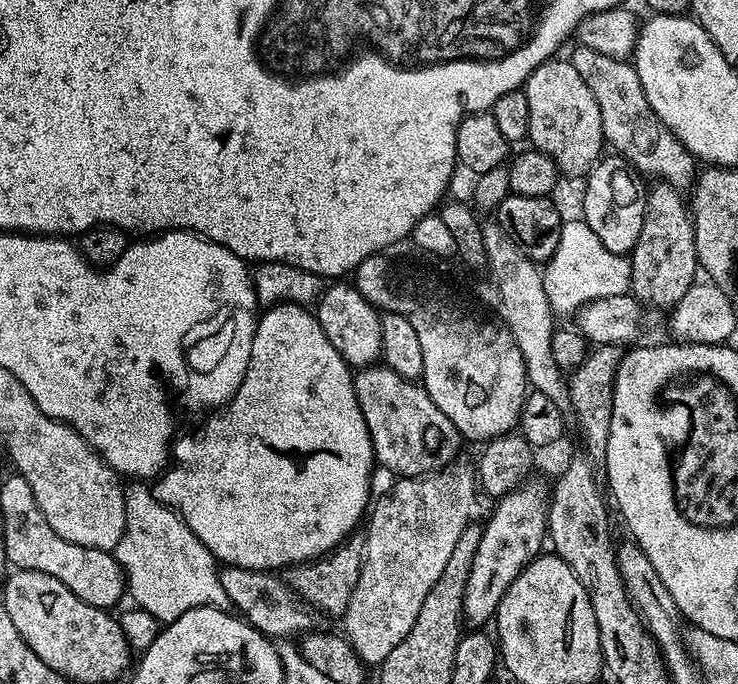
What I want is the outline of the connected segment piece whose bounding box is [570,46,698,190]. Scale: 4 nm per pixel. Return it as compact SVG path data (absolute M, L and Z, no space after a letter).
M581 46L574 48L570 59L582 82L586 82L590 94L594 94L594 102L598 102L598 114L602 114L602 130L607 147L615 155L624 157L637 173L656 176L652 178L667 182L679 190L691 189L698 175L698 161L664 125L662 118L654 114L650 102L646 102L646 90L642 90L635 63L627 59L610 58Z

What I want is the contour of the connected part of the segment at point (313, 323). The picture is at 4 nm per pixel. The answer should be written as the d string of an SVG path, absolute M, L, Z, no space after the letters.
M273 304L265 307L263 311L259 313L256 326L251 330L250 337L252 339L252 345L249 348L249 359L253 362L253 365L250 369L248 380L245 380L244 387L241 387L239 393L236 395L236 404L233 404L229 411L224 411L221 415L216 416L215 420L212 420L209 429L200 432L200 436L196 436L193 440L178 440L176 443L173 443L172 452L176 456L180 456L180 465L168 468L159 477L158 483L160 485L155 485L154 492L157 497L163 498L165 501L173 502L172 500L176 500L177 505L175 504L175 507L178 509L178 515L184 519L186 526L190 526L190 530L199 538L202 546L206 546L206 550L210 550L210 554L215 556L221 565L234 568L249 568L250 570L258 570L259 572L272 572L273 570L283 570L293 564L302 564L309 560L322 557L332 551L333 548L337 548L340 544L343 544L349 536L357 531L356 523L360 519L360 523L365 519L366 513L370 508L368 495L372 492L372 464L374 468L374 457L372 455L372 434L368 430L366 418L362 416L362 410L360 409L356 391L354 390L354 382L352 381L354 375L353 369L344 361L340 352L334 346L330 346L330 338L326 338L326 334L322 334L322 326L316 321L315 315L307 307L299 304Z

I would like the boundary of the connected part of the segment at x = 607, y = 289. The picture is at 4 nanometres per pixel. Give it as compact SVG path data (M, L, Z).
M583 218L565 219L560 225L558 250L554 250L546 262L543 273L546 298L550 298L550 306L557 317L564 318L598 298L625 295L632 283L632 261L627 255L606 250L598 234L590 230Z

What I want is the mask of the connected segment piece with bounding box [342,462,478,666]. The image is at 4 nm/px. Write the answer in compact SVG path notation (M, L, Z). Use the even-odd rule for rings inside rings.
M453 462L447 468L439 472L429 472L426 476L409 476L397 479L395 481L397 484L377 504L375 501L371 505L370 515L366 520L368 532L366 531L364 536L364 561L358 578L358 586L354 588L354 594L350 598L350 606L346 606L342 617L343 635L358 654L358 658L362 658L365 666L380 665L386 658L386 654L390 654L390 650L394 650L394 646L398 646L398 642L402 642L402 638L406 638L406 634L410 634L410 626L414 626L414 618L418 618L418 610L422 610L422 602L426 598L426 594L430 594L430 586L434 586L434 582L438 582L439 576L442 575L442 569L446 567L446 561L450 559L450 554L454 550L454 545L458 542L458 538L462 538L462 530L466 530L466 526L473 519L472 507L476 504L476 496L478 497L478 477L471 463L460 463Z

